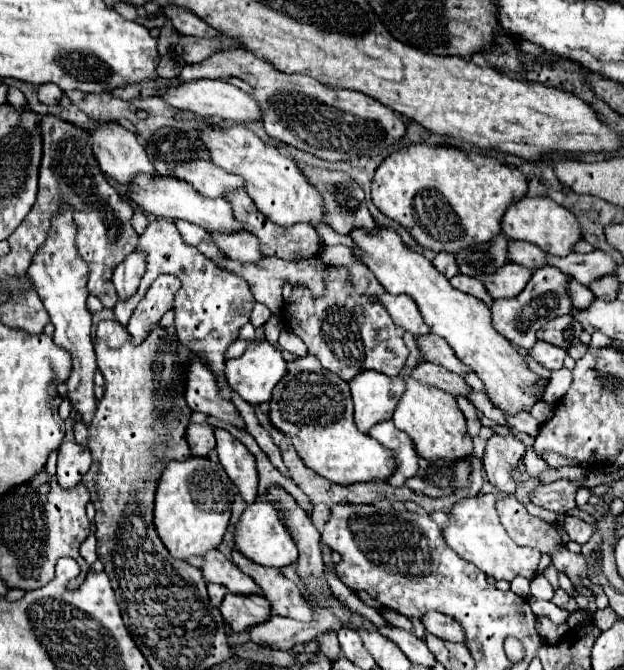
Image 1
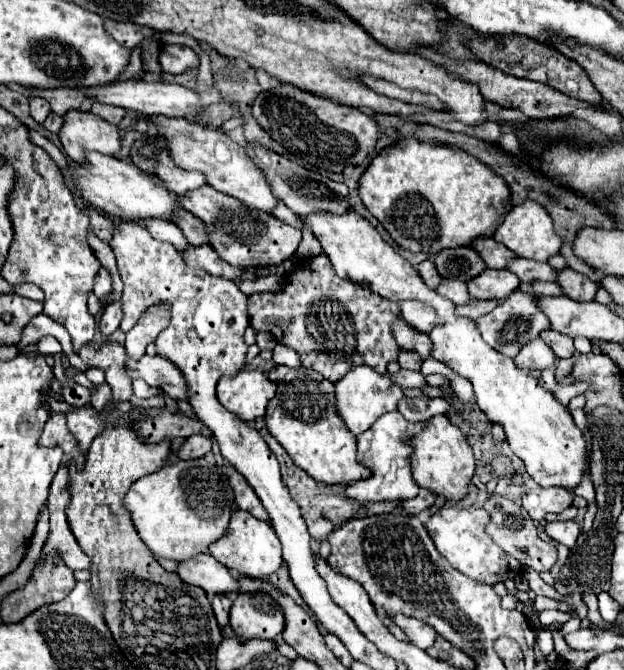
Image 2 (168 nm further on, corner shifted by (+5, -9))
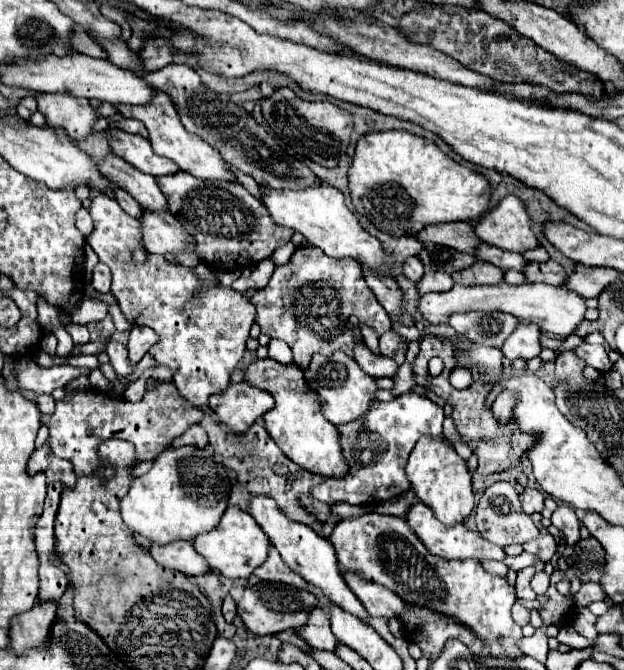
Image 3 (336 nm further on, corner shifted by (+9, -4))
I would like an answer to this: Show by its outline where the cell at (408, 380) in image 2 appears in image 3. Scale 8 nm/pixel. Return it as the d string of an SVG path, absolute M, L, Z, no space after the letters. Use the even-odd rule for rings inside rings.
M355 337L355 347L353 347L353 359L361 365L361 369L371 375L371 377L393 377L397 371L397 363L391 357L383 355L373 355L367 345L363 343L363 337Z

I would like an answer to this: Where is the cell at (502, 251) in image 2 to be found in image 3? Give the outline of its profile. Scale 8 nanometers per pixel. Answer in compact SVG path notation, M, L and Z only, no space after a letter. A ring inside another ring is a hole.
M443 223L443 225L427 225L415 235L423 245L435 243L445 245L461 253L475 253L475 247L481 243L469 223Z

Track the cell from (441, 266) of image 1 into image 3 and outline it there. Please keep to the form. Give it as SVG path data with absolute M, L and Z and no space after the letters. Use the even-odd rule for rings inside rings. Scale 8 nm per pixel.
M407 257L407 259L405 259L405 263L403 263L403 275L405 275L409 281L421 279L423 273L425 273L425 267L423 267L421 259L417 259L417 257Z

